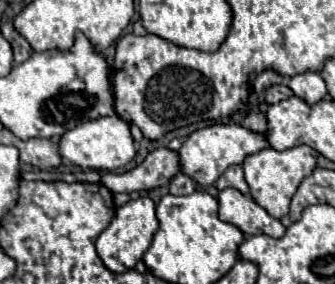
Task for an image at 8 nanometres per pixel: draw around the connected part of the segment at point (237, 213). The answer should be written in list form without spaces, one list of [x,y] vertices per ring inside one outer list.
[[[224,189],[218,193],[220,219],[236,225],[244,235],[264,233],[270,237],[282,237],[286,227],[280,219],[268,215],[254,199],[242,195],[238,189]]]

